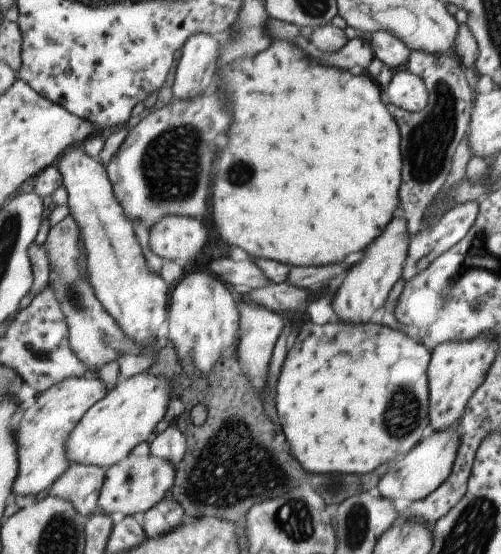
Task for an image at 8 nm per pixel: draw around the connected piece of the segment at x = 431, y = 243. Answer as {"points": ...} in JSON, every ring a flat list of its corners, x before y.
{"points":[[471,200,453,205,436,224,423,227,417,235,410,237,403,275,406,281,417,276,433,259,465,237,476,218,478,202]]}

